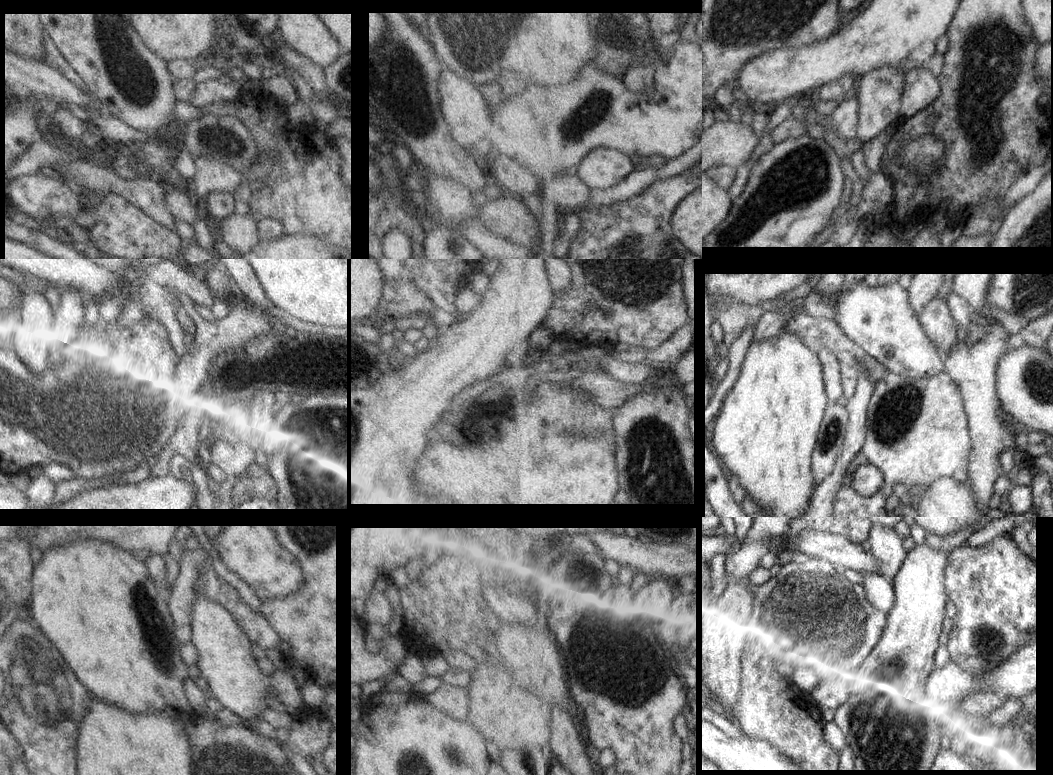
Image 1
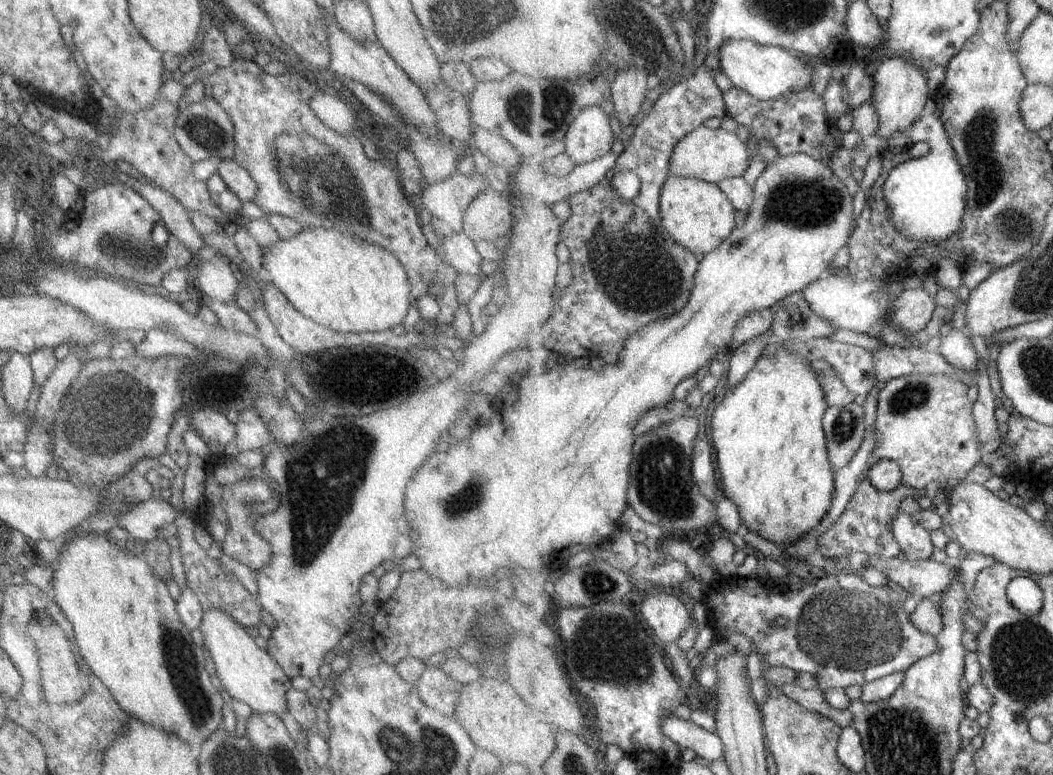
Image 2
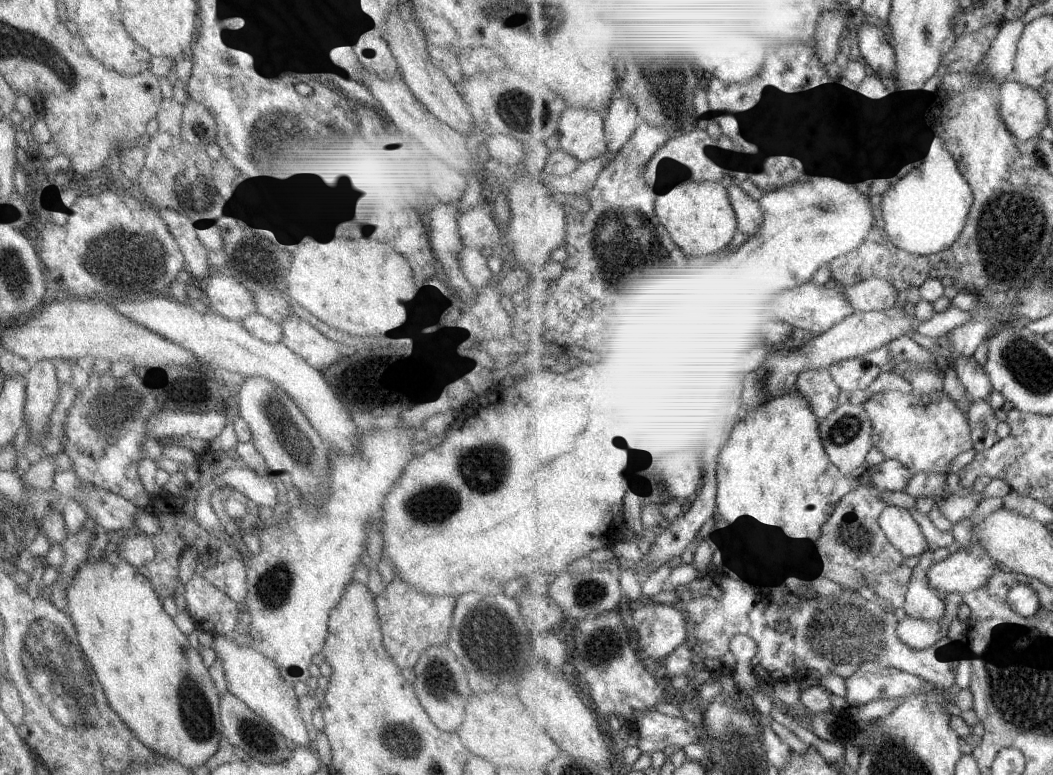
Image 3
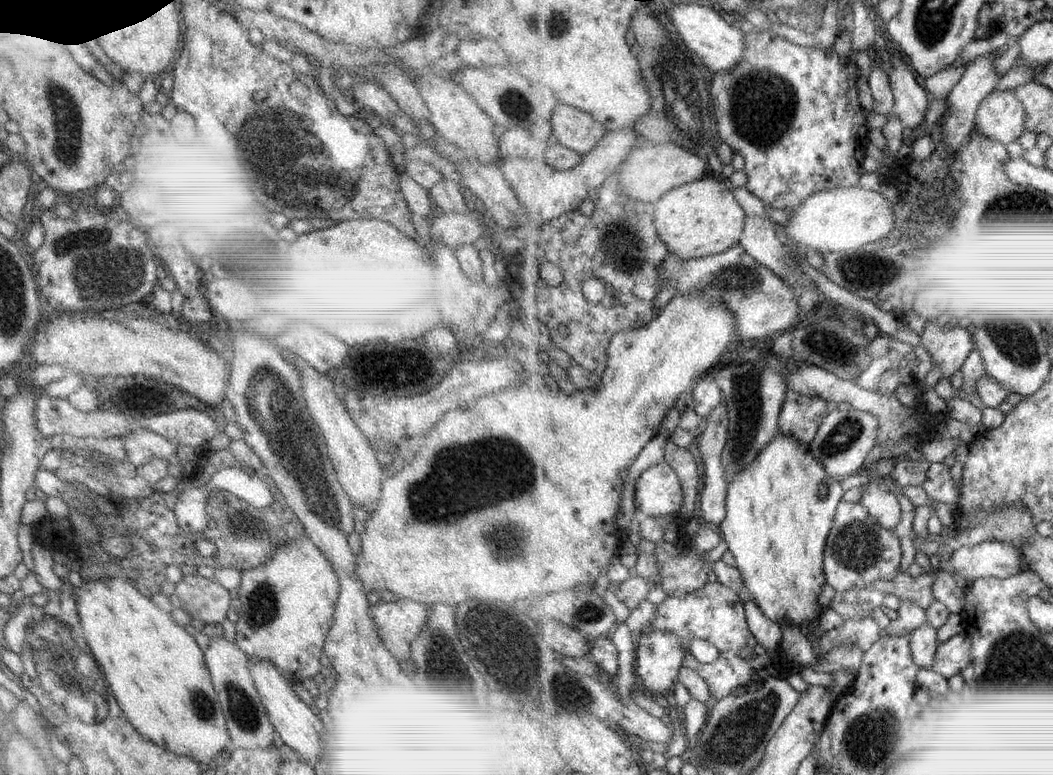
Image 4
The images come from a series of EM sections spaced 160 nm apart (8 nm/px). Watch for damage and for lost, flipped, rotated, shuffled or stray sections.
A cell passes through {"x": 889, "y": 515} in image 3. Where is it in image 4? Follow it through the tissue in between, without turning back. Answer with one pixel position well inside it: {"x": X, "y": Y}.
{"x": 879, "y": 500}

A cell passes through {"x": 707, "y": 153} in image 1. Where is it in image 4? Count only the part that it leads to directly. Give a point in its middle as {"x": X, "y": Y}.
{"x": 649, "y": 172}

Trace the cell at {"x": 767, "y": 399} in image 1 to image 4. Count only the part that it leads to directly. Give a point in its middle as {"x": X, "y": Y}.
{"x": 779, "y": 531}

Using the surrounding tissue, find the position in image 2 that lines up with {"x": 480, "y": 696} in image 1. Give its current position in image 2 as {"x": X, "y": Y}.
{"x": 466, "y": 685}

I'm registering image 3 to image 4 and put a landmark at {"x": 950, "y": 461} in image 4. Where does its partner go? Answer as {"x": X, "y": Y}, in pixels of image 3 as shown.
{"x": 954, "y": 468}

